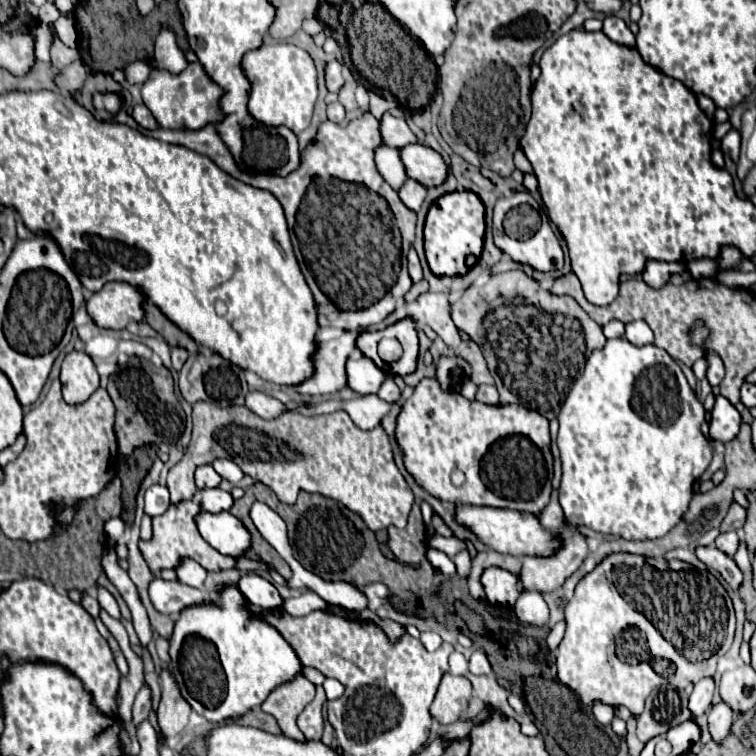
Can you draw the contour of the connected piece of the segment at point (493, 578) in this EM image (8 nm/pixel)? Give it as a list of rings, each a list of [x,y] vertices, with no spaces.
[[[488,567],[482,573],[482,585],[486,591],[486,597],[494,605],[508,605],[514,607],[520,591],[518,591],[518,579],[514,573],[500,569],[500,567]]]

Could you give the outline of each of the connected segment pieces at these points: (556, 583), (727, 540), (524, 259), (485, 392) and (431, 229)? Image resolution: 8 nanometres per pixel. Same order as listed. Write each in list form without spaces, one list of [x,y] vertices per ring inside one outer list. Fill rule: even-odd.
[[[566,527],[560,535],[564,545],[556,557],[524,557],[522,559],[522,589],[550,593],[564,585],[564,581],[580,567],[586,557],[586,541],[582,535]]]
[[[720,533],[718,539],[716,539],[716,547],[718,547],[720,551],[724,551],[728,557],[734,557],[734,555],[736,555],[738,545],[740,545],[738,533]]]
[[[519,192],[515,193],[511,197],[503,197],[498,199],[494,206],[492,220],[493,239],[494,243],[496,243],[496,247],[500,247],[500,249],[502,249],[506,255],[510,255],[514,261],[524,263],[524,265],[530,265],[530,267],[532,267],[532,269],[536,269],[536,271],[556,271],[556,269],[562,269],[562,265],[564,265],[564,251],[562,251],[562,245],[560,245],[558,237],[556,237],[556,235],[554,235],[554,231],[552,231],[550,219],[545,210],[541,208],[539,203],[528,192]],[[521,193],[526,195],[525,199],[517,200],[516,197]],[[527,202],[538,212],[541,212],[539,214],[542,218],[542,227],[536,231],[536,235],[534,235],[534,237],[528,237],[526,241],[512,239],[512,237],[508,237],[508,235],[506,235],[506,231],[503,229],[503,220],[510,209],[516,208]]]
[[[480,385],[476,393],[476,401],[486,405],[498,405],[498,391],[494,385]]]
[[[454,191],[436,199],[424,227],[424,251],[434,275],[466,275],[480,259],[484,243],[484,205],[472,191]]]

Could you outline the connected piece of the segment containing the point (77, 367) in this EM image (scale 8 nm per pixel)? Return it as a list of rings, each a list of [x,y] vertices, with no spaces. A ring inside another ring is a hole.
[[[72,351],[64,357],[60,381],[64,401],[70,405],[86,403],[90,395],[100,387],[96,367],[84,351]]]

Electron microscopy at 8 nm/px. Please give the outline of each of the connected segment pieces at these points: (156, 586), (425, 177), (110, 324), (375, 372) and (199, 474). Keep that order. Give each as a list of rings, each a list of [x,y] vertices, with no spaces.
[[[160,577],[150,583],[150,599],[160,613],[166,613],[172,617],[178,617],[186,607],[214,603],[208,593],[196,587],[190,587],[178,581],[164,581]]]
[[[420,143],[406,145],[404,149],[400,149],[400,157],[406,167],[406,175],[422,183],[424,187],[440,185],[446,179],[446,173],[448,173],[446,163],[436,151],[432,151],[426,145],[420,145]]]
[[[124,281],[104,285],[88,301],[88,311],[96,325],[106,329],[124,329],[130,319],[144,321],[146,295]]]
[[[358,349],[350,353],[346,361],[346,383],[352,391],[360,395],[376,393],[384,379],[386,379],[386,373],[380,373],[380,369]]]
[[[202,465],[196,469],[196,487],[204,489],[204,487],[218,487],[222,483],[222,477],[214,471],[212,465]]]

